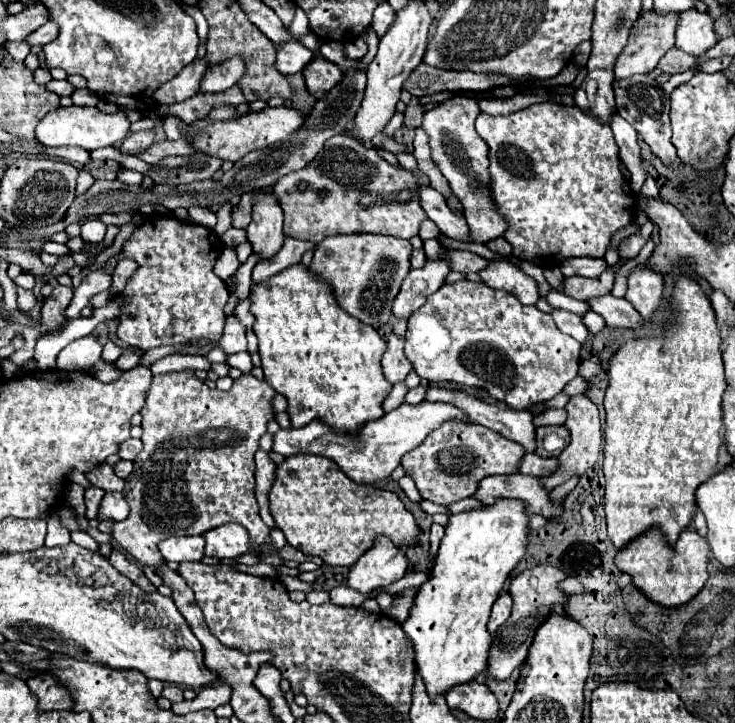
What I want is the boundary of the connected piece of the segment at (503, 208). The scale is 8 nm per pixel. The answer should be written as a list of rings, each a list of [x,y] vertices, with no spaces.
[[[537,103],[537,105],[529,105],[525,109],[519,109],[511,115],[493,117],[493,115],[487,115],[487,113],[479,113],[477,133],[481,133],[481,139],[489,145],[489,161],[491,161],[489,189],[491,189],[491,195],[493,195],[493,203],[499,209],[499,215],[503,215],[505,223],[509,223],[503,237],[511,243],[513,257],[517,257],[519,261],[529,261],[529,263],[547,267],[551,263],[561,265],[561,261],[567,259],[567,257],[603,257],[607,247],[609,247],[609,241],[611,241],[613,233],[633,221],[633,217],[635,217],[635,195],[633,195],[627,179],[619,171],[621,161],[619,161],[617,143],[613,139],[613,131],[611,131],[609,123],[603,123],[603,121],[595,119],[593,115],[583,111],[581,107],[567,107],[567,105],[557,105],[557,103]]]

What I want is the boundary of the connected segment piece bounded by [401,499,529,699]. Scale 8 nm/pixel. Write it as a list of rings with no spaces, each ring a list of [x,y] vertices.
[[[497,499],[493,505],[481,505],[479,509],[463,511],[449,517],[445,537],[441,539],[441,547],[435,565],[431,569],[431,575],[417,589],[413,607],[409,609],[409,617],[401,623],[415,651],[417,673],[421,675],[427,695],[431,695],[431,699],[445,695],[449,689],[457,685],[477,679],[479,673],[485,669],[489,645],[493,639],[493,635],[487,629],[489,613],[509,573],[525,557],[527,541],[529,541],[527,505],[517,499]]]

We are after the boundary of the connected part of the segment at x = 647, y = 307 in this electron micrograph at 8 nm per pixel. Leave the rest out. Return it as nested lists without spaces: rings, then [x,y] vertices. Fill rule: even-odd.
[[[635,267],[629,275],[629,287],[625,299],[641,313],[641,317],[649,319],[661,303],[663,295],[663,277],[647,267]]]

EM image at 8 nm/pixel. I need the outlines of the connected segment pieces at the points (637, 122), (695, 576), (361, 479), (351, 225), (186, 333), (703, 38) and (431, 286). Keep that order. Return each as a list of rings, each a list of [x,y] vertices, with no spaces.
[[[685,71],[685,73],[677,73],[673,75],[667,83],[659,83],[655,81],[651,75],[633,75],[629,79],[623,81],[615,81],[615,101],[617,101],[617,113],[623,115],[623,119],[627,119],[633,129],[643,137],[643,141],[651,147],[651,151],[663,159],[665,165],[673,165],[679,163],[675,147],[671,143],[671,125],[669,125],[669,95],[671,91],[679,85],[689,81],[693,75],[693,71]]]
[[[659,527],[647,529],[641,537],[635,537],[623,551],[617,553],[615,565],[633,577],[633,583],[655,603],[663,607],[679,607],[697,595],[707,581],[709,543],[693,529],[685,527],[679,533],[679,541],[669,543]]]
[[[421,401],[419,405],[399,405],[391,413],[385,413],[377,421],[369,421],[363,425],[357,433],[339,431],[319,419],[311,421],[305,427],[299,429],[281,429],[275,433],[273,439],[273,451],[281,453],[283,457],[291,455],[321,455],[331,461],[335,461],[347,477],[351,477],[355,483],[375,483],[391,475],[391,471],[401,463],[401,457],[423,443],[423,439],[437,429],[441,423],[449,419],[465,419],[463,411],[449,403],[429,403]]]
[[[335,135],[327,139],[323,151],[303,169],[293,171],[277,181],[273,187],[275,195],[285,213],[283,231],[289,237],[319,243],[327,235],[351,235],[351,233],[383,233],[401,239],[411,239],[419,233],[419,223],[427,219],[425,211],[419,205],[417,181],[407,169],[397,169],[377,155],[375,149],[365,149],[349,135]]]
[[[145,215],[133,231],[133,235],[123,245],[123,255],[127,259],[137,261],[137,271],[127,279],[123,289],[123,305],[119,313],[119,327],[117,337],[129,343],[135,349],[147,351],[159,345],[175,345],[175,343],[189,343],[197,339],[219,339],[223,333],[223,307],[229,299],[229,289],[223,279],[213,273],[213,265],[223,251],[221,239],[215,235],[213,229],[207,229],[197,223],[181,221],[173,215]]]
[[[687,9],[679,13],[679,27],[675,29],[675,47],[691,53],[703,55],[717,43],[713,31],[713,19],[709,13],[701,13],[697,9]]]
[[[443,259],[427,261],[423,269],[411,269],[401,285],[399,295],[395,297],[393,317],[395,319],[411,317],[411,313],[425,303],[427,295],[435,293],[443,285],[447,273],[449,273],[449,265]]]

